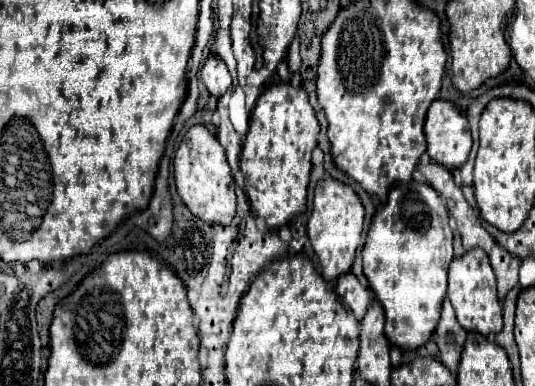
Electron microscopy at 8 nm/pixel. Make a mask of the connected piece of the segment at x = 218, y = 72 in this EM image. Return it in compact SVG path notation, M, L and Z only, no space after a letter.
M209 55L209 59L205 61L205 65L201 69L201 81L205 83L209 95L213 95L217 99L231 89L231 75L229 75L225 63L215 55Z

